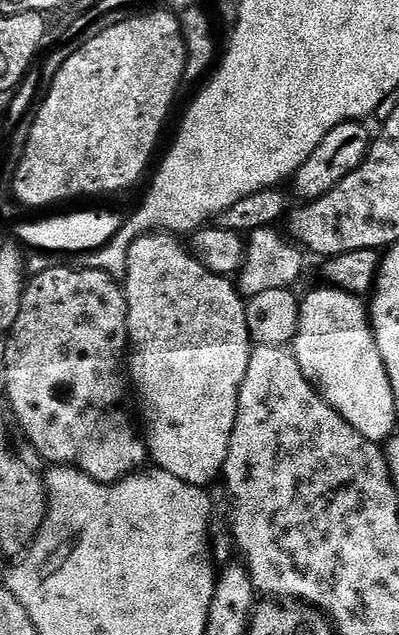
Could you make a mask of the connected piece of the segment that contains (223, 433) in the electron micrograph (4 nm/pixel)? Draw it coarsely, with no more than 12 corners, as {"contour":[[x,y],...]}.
{"contour":[[172,233],[122,277],[159,470],[221,478],[254,350],[231,278]]}

